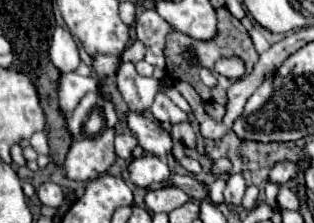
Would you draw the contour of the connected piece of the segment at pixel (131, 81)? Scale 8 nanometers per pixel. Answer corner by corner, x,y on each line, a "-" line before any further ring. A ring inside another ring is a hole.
123,62
117,72
117,88
127,102
129,110
143,114
147,108
151,108
153,98
157,92
163,92
165,86
157,78
145,78
139,76
135,66
131,62

